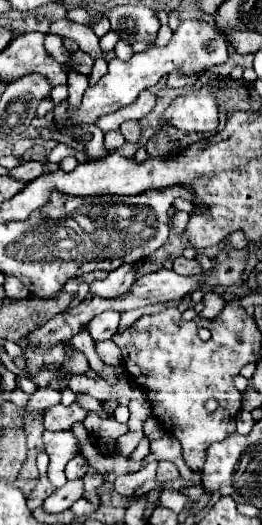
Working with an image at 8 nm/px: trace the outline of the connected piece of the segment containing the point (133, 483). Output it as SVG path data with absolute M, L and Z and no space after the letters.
M150 462L148 466L144 466L138 472L132 474L124 474L120 478L116 478L114 482L114 490L120 492L122 496L132 496L144 482L148 480L156 480L156 462Z

